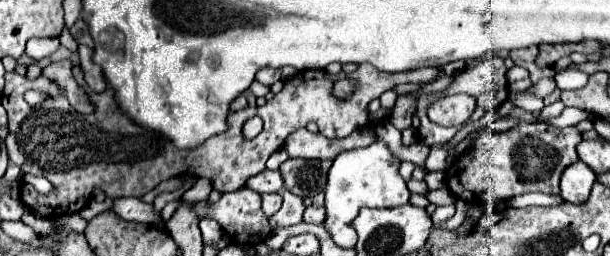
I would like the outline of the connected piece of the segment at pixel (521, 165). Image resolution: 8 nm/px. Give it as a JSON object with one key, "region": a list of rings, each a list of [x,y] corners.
{"region":[[[521,122],[507,132],[485,132],[477,144],[459,156],[459,182],[465,190],[485,200],[509,200],[527,192],[559,194],[559,178],[567,166],[579,160],[577,144],[583,140],[577,128],[555,128],[547,122]]]}

